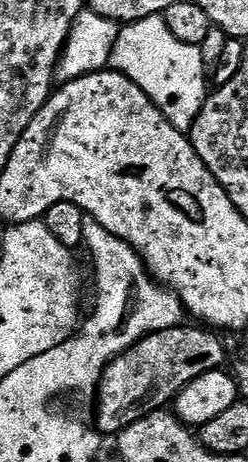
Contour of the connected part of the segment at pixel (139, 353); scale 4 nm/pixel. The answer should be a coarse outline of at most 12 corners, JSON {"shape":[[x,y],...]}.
{"shape":[[215,331],[149,334],[106,366],[101,435],[121,434],[225,365]]}

